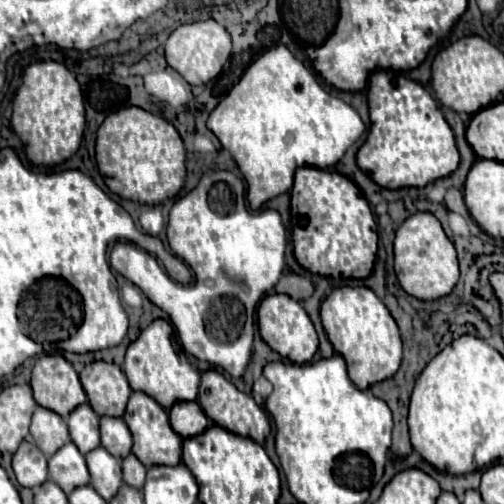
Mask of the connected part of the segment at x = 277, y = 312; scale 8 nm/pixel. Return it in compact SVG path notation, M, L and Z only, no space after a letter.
M266 295L258 307L258 329L262 339L282 357L294 361L294 363L306 363L312 359L312 355L318 349L318 335L314 331L314 325L302 305L294 301L288 295Z

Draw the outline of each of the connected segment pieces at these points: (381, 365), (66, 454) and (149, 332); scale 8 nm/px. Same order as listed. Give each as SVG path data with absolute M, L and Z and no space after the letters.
M336 287L320 305L324 331L334 349L344 357L350 379L358 389L392 377L402 361L402 339L398 325L386 305L368 287Z
M66 443L48 459L48 479L60 485L66 495L70 495L78 485L90 483L84 455L74 443Z
M164 319L152 321L140 333L140 337L134 343L130 343L124 357L124 375L128 377L132 391L142 391L150 395L164 409L170 409L170 405L174 405L176 401L194 401L198 397L200 373L182 355L176 331Z

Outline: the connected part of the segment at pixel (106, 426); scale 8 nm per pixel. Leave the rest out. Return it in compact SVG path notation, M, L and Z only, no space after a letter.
M100 417L100 437L102 447L116 459L130 455L132 451L130 429L120 417Z

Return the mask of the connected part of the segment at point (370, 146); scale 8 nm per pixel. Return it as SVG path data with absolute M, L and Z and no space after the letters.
M374 71L368 79L368 111L372 125L356 153L356 161L380 187L424 187L458 167L460 155L454 133L432 95L420 83L394 71Z

